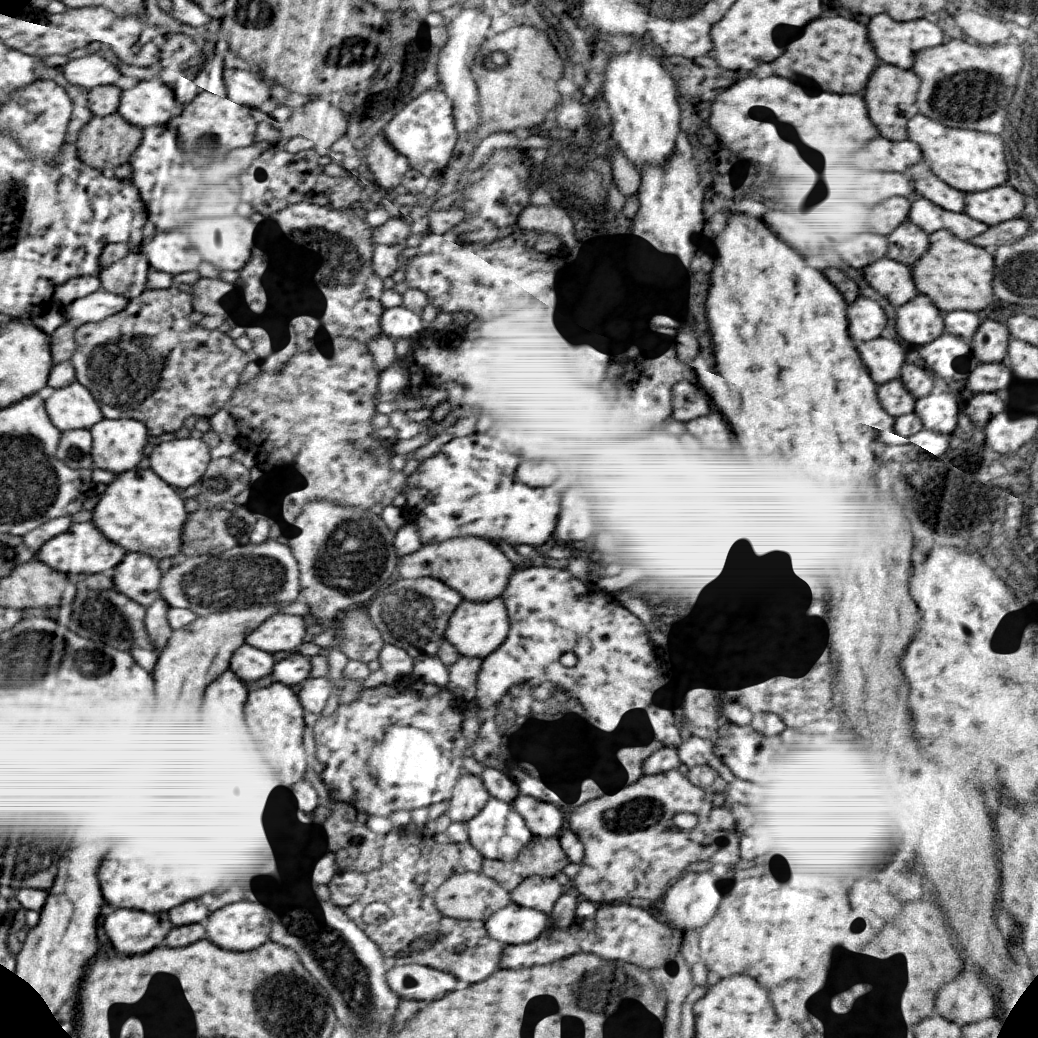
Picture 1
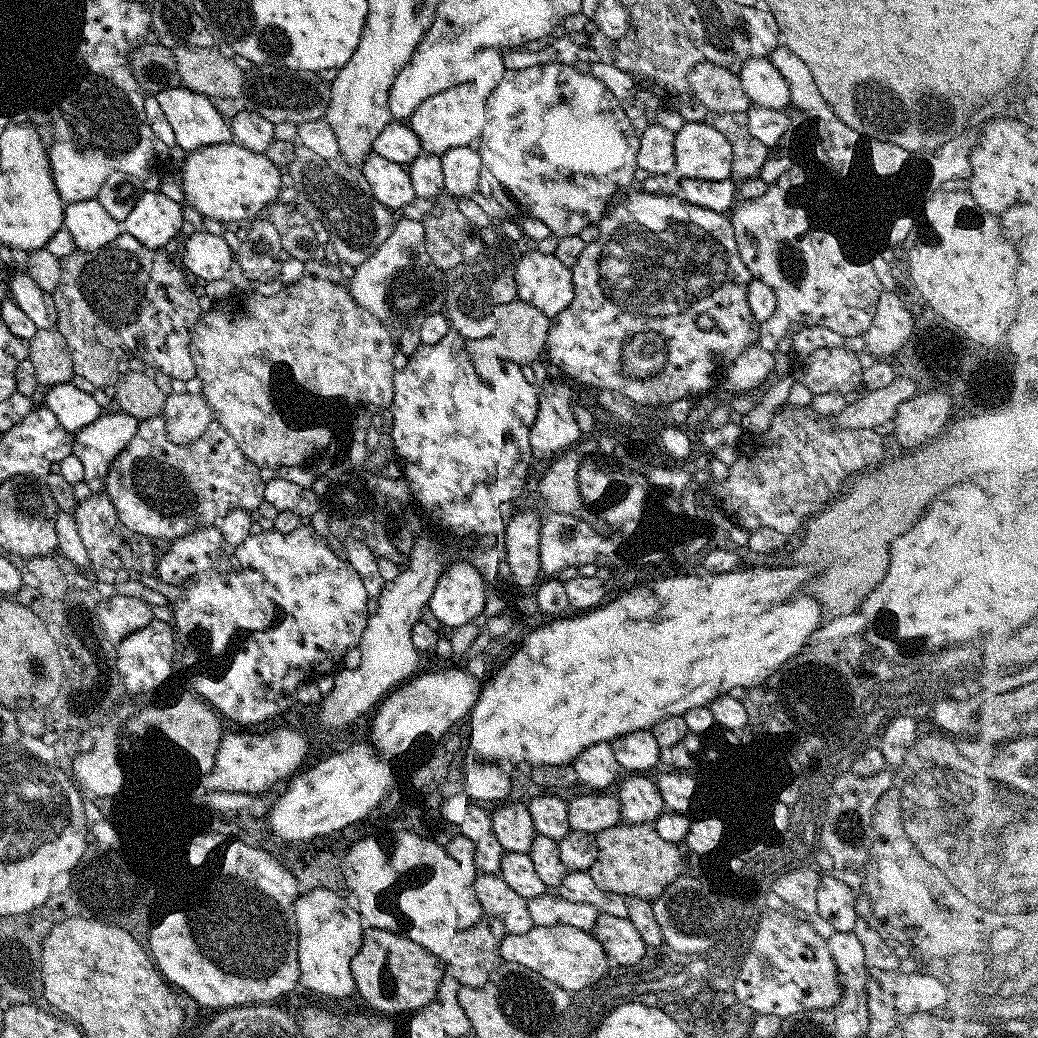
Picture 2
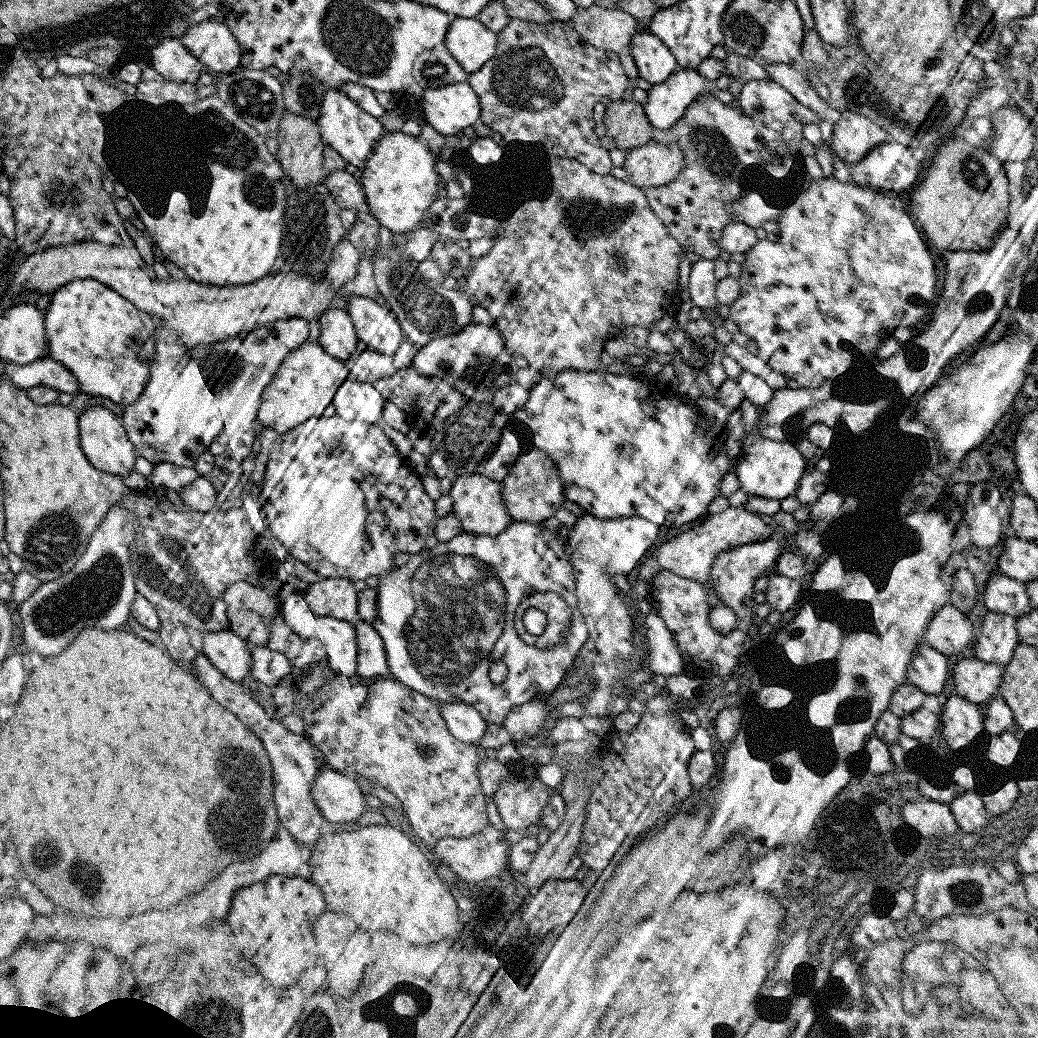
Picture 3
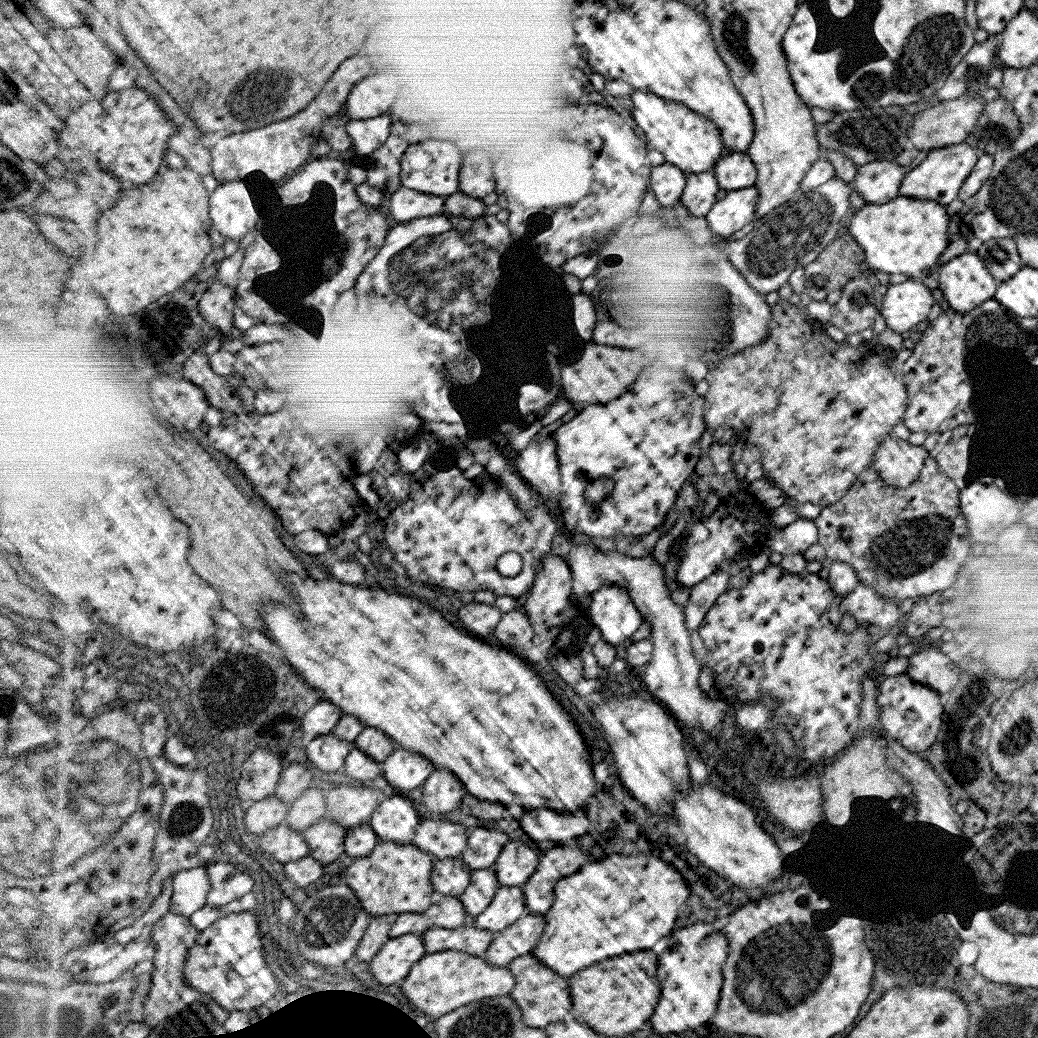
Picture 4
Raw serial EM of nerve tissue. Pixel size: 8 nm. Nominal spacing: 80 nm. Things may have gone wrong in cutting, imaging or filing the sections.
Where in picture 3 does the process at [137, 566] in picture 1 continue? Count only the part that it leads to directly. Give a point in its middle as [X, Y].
[347, 190]

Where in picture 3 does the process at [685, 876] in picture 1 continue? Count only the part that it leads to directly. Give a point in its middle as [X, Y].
[338, 797]

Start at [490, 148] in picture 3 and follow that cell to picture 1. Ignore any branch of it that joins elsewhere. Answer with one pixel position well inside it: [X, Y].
[184, 463]

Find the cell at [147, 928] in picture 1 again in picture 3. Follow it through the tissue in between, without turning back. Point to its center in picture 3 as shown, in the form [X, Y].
[21, 338]

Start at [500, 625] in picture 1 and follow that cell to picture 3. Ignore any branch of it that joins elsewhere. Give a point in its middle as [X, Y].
[478, 503]

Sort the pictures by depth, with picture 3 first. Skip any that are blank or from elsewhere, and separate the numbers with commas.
3, 2, 4, 1

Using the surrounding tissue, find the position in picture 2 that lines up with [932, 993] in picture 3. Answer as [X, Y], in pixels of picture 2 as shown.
[951, 802]

